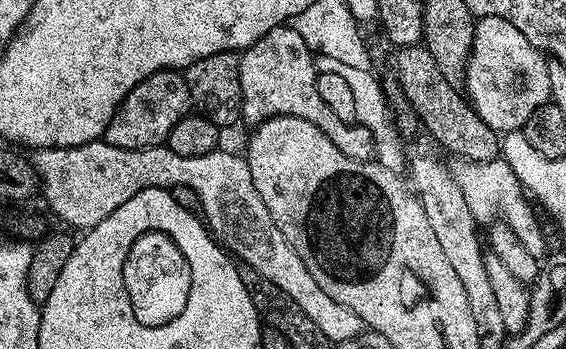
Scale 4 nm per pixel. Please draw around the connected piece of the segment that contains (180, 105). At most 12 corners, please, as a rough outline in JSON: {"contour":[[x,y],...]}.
{"contour":[[149,74],[101,139],[121,150],[166,145],[192,111],[186,75]]}

